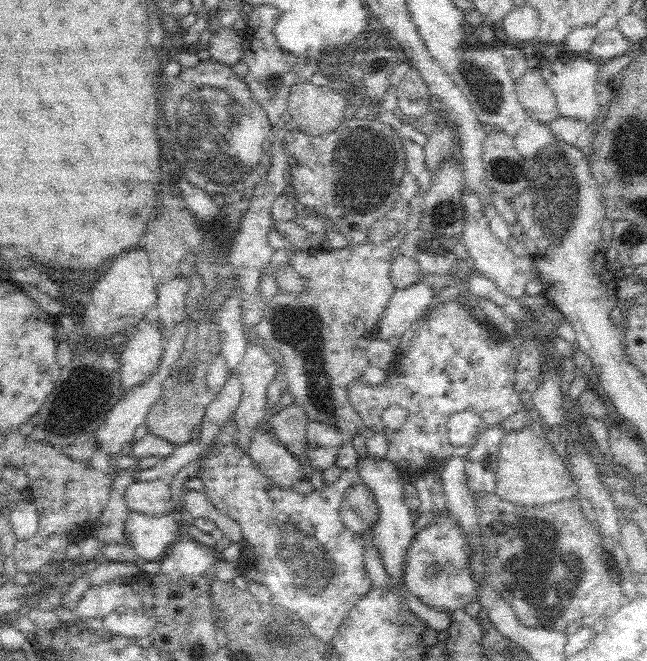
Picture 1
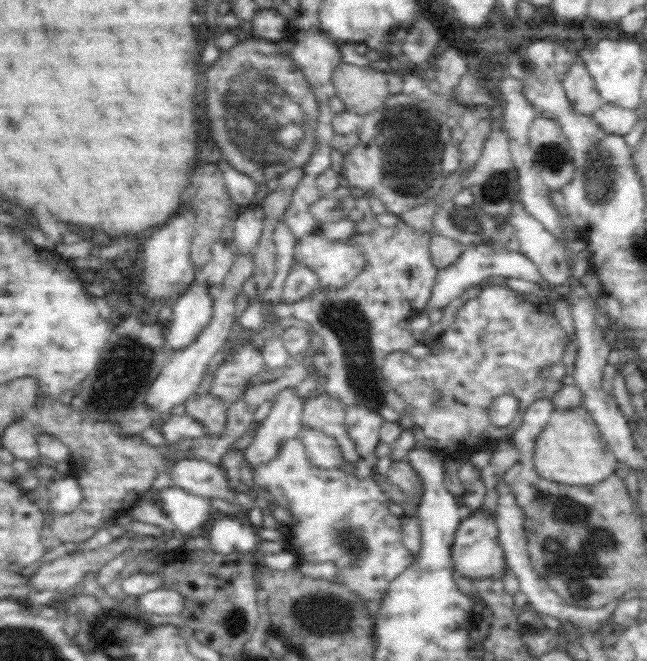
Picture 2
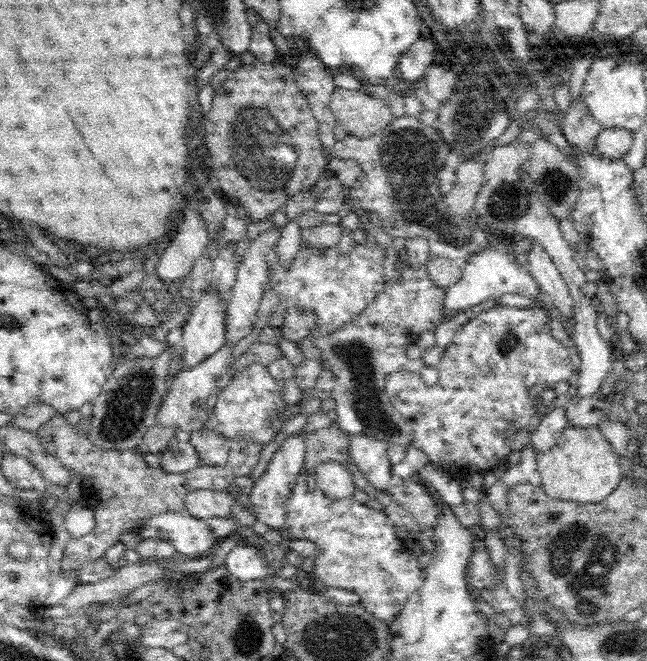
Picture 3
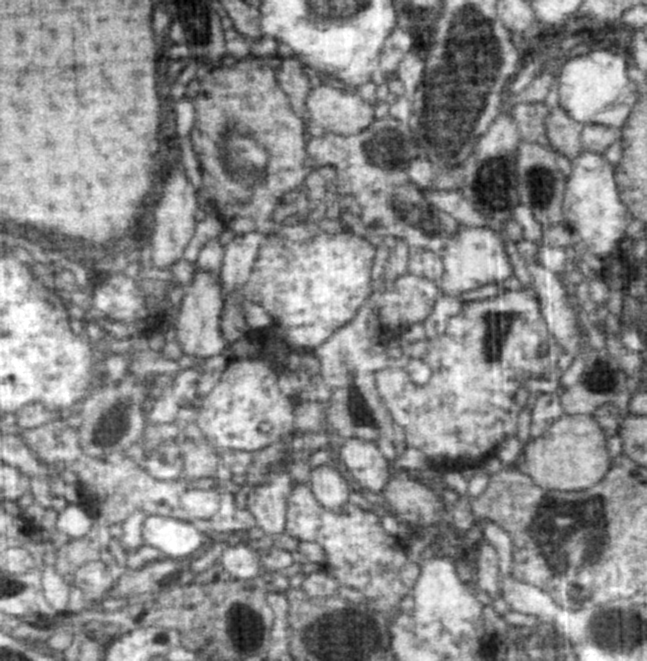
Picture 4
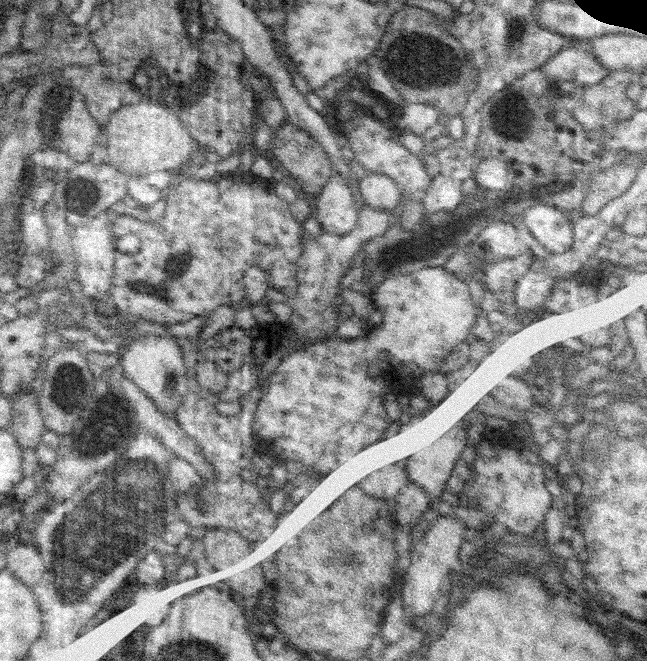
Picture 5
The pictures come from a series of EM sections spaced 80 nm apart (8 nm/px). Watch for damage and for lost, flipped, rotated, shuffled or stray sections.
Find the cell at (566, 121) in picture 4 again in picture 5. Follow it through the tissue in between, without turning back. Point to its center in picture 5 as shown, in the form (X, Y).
(26, 426)

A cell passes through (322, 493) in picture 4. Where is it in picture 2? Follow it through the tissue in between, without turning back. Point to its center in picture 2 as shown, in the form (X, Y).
(321, 449)

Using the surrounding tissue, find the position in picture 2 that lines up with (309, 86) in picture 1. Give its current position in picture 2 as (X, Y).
(353, 66)

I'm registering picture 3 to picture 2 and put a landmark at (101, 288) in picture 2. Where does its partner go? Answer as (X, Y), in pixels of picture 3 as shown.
(106, 318)

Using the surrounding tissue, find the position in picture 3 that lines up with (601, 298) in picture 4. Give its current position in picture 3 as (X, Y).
(615, 309)

